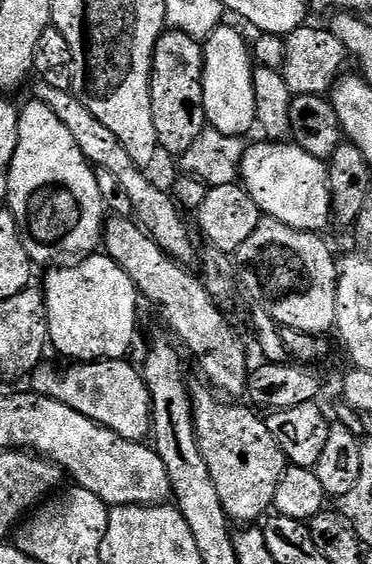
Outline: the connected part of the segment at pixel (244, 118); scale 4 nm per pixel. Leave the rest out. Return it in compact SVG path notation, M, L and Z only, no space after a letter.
M227 24L220 25L218 31L206 39L203 47L203 103L210 129L243 136L250 126L256 125L251 83L253 62L248 55L247 58L242 48L235 46L235 34Z

